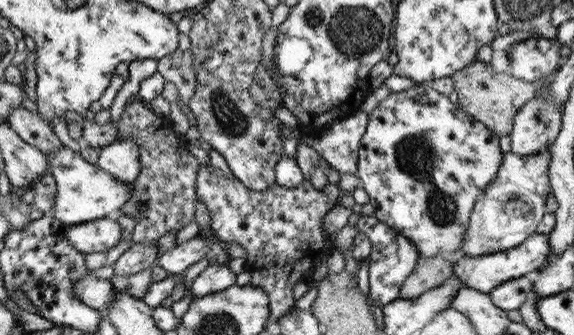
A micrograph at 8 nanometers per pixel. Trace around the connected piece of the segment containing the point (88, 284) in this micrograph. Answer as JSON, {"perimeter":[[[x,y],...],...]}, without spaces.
{"perimeter":[[[89,270],[83,278],[75,282],[73,293],[81,303],[104,313],[115,296],[115,287],[110,280],[99,279],[94,270]]]}

